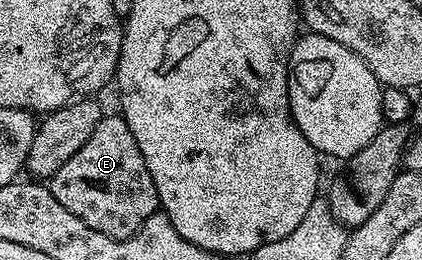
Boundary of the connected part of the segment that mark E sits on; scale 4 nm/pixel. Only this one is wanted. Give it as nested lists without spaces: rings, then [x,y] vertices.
[[[102,117],[95,132],[91,132],[91,140],[87,140],[87,144],[83,144],[83,148],[79,148],[79,152],[75,152],[75,156],[71,156],[71,160],[67,160],[63,168],[53,174],[48,187],[55,200],[59,200],[59,204],[63,204],[67,212],[79,216],[83,224],[87,224],[95,232],[103,232],[109,238],[120,240],[137,233],[148,218],[158,213],[159,203],[155,180],[151,180],[151,172],[147,172],[147,164],[139,152],[139,144],[135,144],[135,136],[131,136],[131,128],[124,117],[116,117]]]

